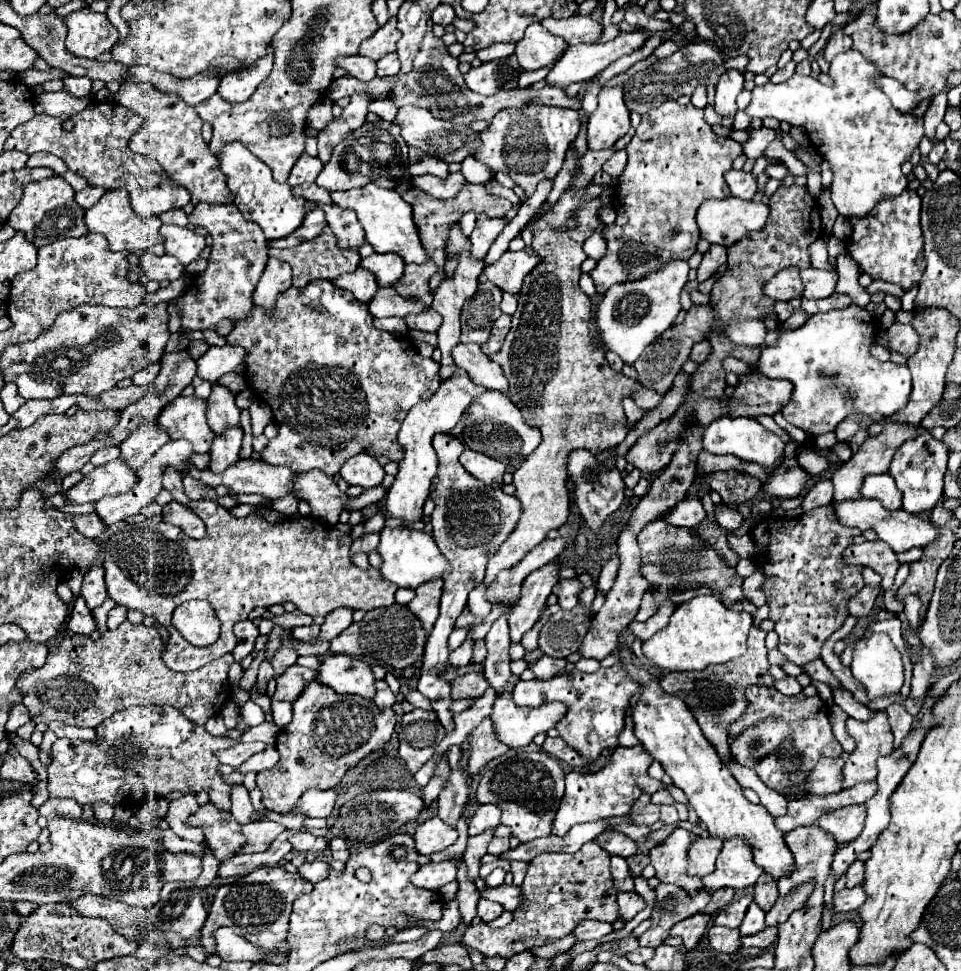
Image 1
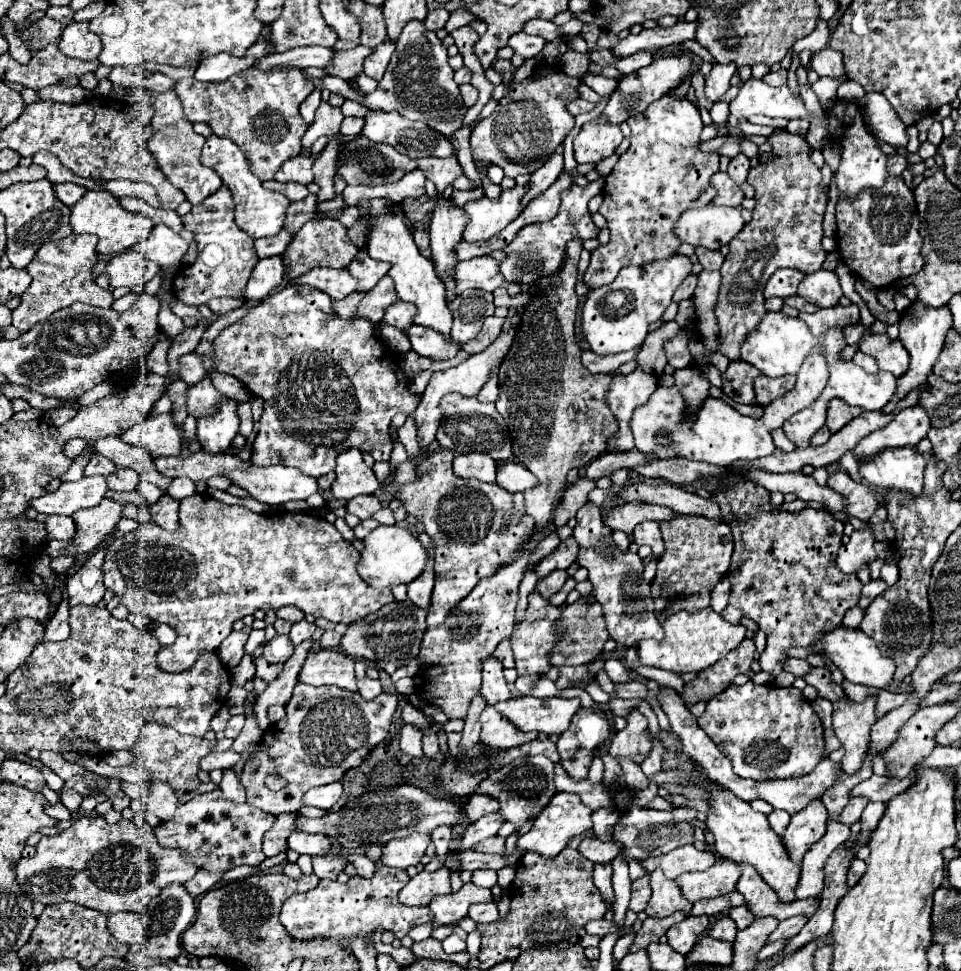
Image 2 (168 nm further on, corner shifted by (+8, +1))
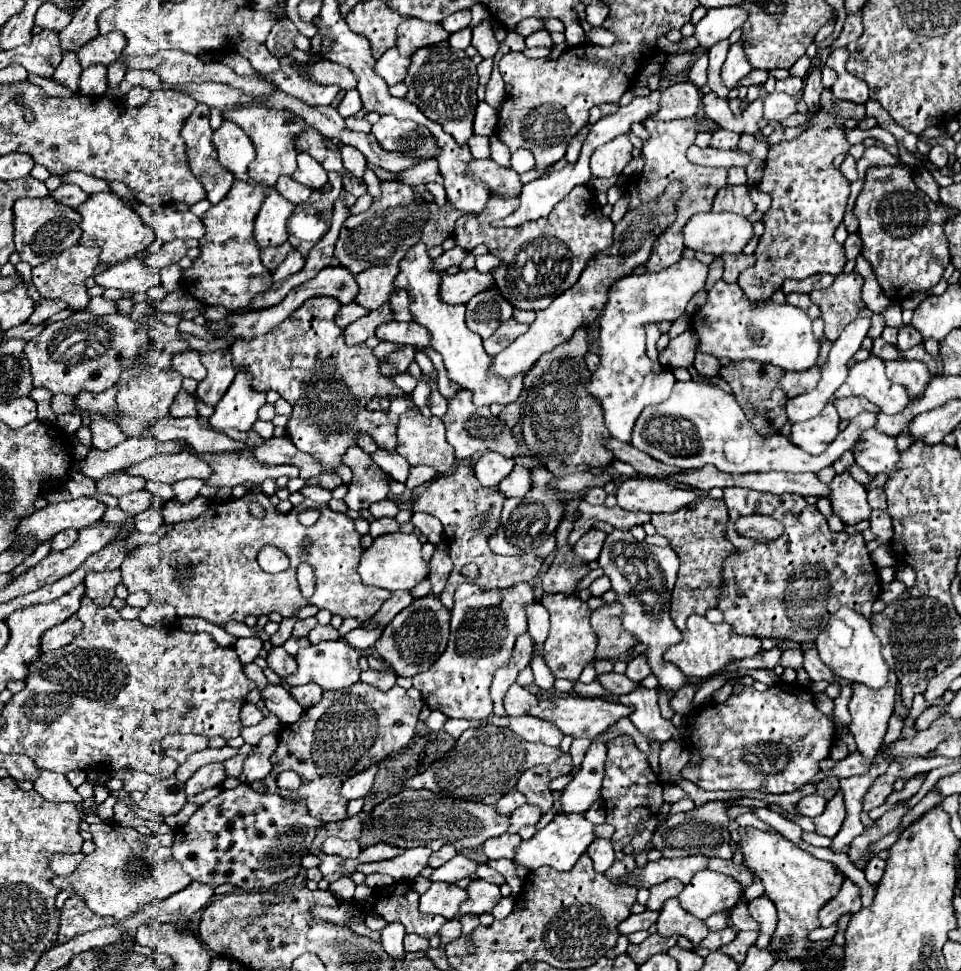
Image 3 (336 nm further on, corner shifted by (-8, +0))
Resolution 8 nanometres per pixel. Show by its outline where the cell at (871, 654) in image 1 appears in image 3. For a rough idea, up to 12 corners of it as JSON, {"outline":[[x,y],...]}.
{"outline":[[840,608],[820,632],[824,664],[882,688],[890,668],[870,620]]}

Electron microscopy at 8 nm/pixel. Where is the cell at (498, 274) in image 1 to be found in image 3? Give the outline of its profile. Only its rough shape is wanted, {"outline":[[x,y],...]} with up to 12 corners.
{"outline":[[460,270],[444,274],[440,296],[466,304],[494,288],[492,272]]}

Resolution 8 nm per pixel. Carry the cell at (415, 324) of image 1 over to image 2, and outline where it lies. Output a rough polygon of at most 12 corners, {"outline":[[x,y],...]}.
{"outline":[[398,299],[384,311],[382,323],[396,329],[412,325],[416,307]]}

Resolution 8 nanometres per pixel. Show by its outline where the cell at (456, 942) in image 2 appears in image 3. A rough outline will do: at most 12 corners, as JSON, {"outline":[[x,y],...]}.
{"outline":[[478,916],[460,918],[462,936],[470,938],[480,922]]}

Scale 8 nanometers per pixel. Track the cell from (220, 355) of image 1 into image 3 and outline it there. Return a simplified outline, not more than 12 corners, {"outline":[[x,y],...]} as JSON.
{"outline":[[200,354],[174,356],[172,370],[196,382],[206,378]]}

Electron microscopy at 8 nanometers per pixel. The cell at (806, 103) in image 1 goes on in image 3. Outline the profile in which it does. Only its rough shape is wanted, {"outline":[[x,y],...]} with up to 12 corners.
{"outline":[[786,92],[762,96],[764,120],[782,122],[796,114],[800,98]]}

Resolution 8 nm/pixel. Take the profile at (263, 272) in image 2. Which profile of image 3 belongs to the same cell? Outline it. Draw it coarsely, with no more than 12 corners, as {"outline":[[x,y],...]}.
{"outline":[[298,250],[272,272],[272,282],[280,282],[304,266]]}

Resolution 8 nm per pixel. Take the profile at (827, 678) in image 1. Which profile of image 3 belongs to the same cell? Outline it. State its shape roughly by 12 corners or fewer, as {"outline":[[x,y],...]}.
{"outline":[[792,648],[782,650],[780,664],[784,668],[802,668],[802,652]]}

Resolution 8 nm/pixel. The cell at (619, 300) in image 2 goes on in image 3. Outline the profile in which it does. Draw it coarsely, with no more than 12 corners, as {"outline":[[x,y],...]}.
{"outline":[[682,258],[620,278],[600,316],[588,392],[610,434],[670,396],[646,322],[676,320],[708,266]]}

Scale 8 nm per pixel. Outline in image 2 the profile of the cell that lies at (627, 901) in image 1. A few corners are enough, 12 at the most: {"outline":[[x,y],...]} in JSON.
{"outline":[[650,875],[632,883],[630,909],[644,911],[650,899]]}

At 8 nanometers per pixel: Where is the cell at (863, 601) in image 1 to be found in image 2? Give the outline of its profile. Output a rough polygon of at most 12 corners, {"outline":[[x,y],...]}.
{"outline":[[882,579],[870,581],[862,589],[860,607],[866,609],[888,585]]}

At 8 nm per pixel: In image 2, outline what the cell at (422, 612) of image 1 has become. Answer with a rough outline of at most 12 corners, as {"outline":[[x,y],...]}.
{"outline":[[428,535],[418,541],[428,549],[428,567],[408,583],[408,599],[428,609],[434,589],[432,541]]}

